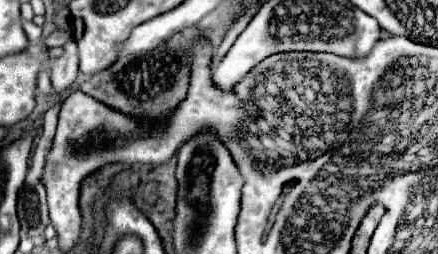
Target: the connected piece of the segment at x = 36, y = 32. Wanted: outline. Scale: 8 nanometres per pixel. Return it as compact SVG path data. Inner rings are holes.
M24 22L24 32L26 32L30 44L38 44L42 38L42 28L36 26L34 22Z

